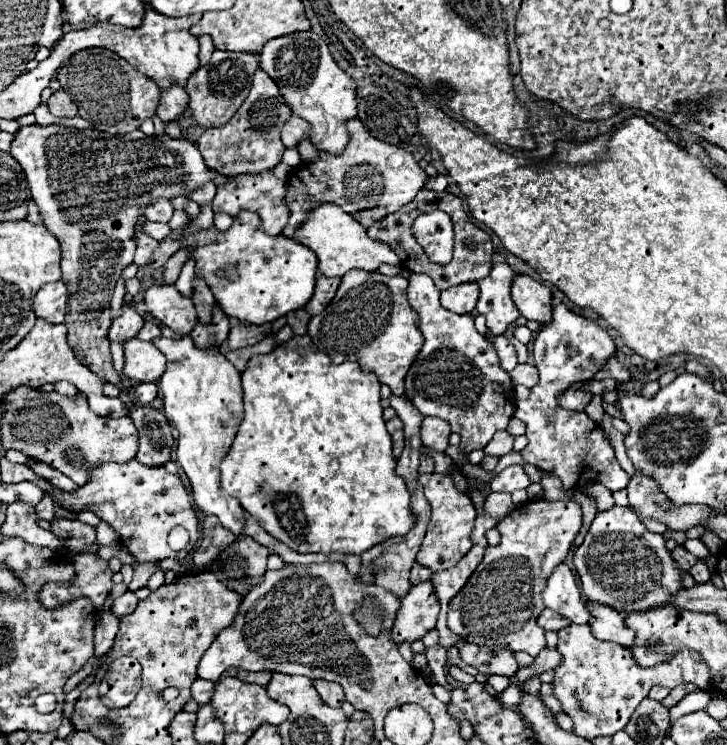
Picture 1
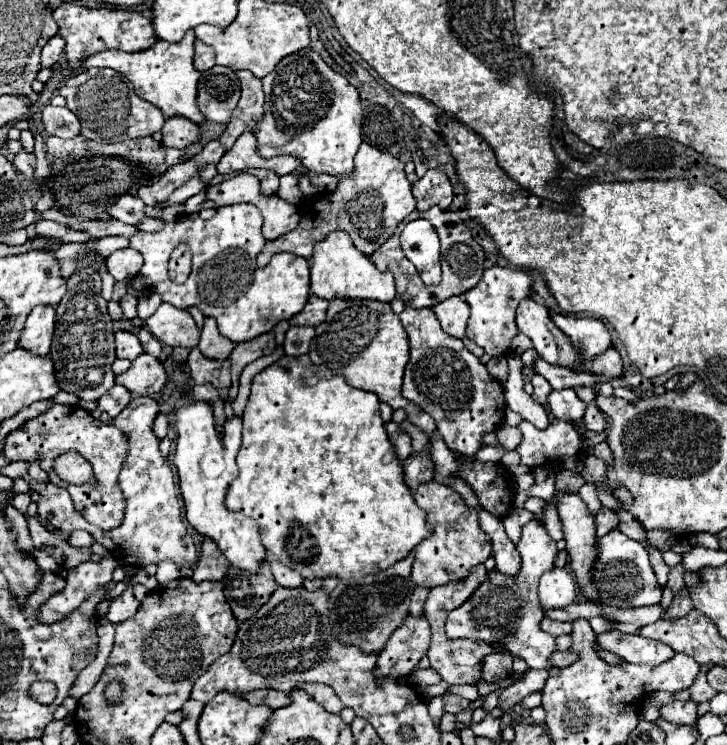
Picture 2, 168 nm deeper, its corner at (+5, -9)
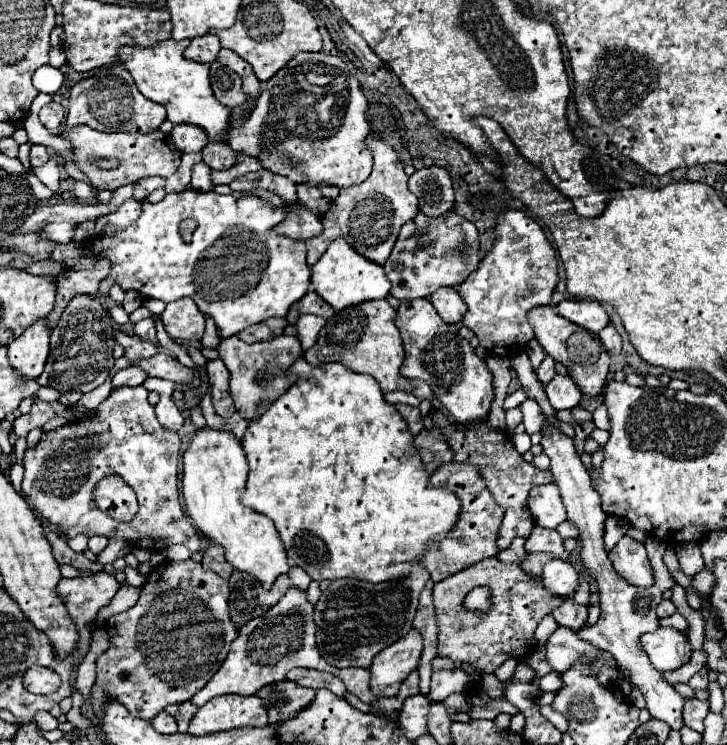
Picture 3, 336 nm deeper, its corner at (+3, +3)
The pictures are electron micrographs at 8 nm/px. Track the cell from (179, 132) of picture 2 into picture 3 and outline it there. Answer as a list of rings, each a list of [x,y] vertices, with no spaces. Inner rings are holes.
[[[176,124],[170,138],[180,152],[200,152],[208,142],[206,132],[194,124]]]

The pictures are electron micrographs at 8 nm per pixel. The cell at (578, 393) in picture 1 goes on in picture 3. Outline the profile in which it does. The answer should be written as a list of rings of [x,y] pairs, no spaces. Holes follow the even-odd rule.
[[[556,374],[548,384],[546,384],[546,394],[554,410],[570,410],[580,404],[582,392],[580,388],[572,382],[570,376],[560,376]]]

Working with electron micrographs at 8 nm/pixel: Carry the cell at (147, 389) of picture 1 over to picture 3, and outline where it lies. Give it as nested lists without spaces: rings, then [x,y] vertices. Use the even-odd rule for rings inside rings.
[[[144,386],[136,388],[116,388],[110,392],[110,396],[94,410],[98,418],[84,418],[80,422],[72,422],[66,426],[60,426],[52,430],[50,434],[42,434],[40,442],[32,448],[26,450],[24,454],[24,482],[22,482],[22,492],[26,496],[26,502],[30,508],[40,512],[48,522],[60,526],[60,532],[66,538],[74,538],[76,534],[104,534],[108,538],[122,538],[128,542],[140,542],[140,538],[160,538],[152,540],[154,546],[174,546],[174,544],[184,544],[192,552],[198,552],[200,548],[200,536],[196,534],[194,524],[190,518],[186,518],[182,504],[180,504],[180,494],[176,486],[176,474],[178,474],[178,454],[180,454],[180,436],[176,432],[164,430],[154,414],[154,406],[148,402],[148,390]],[[108,474],[118,474],[124,478],[128,486],[138,496],[140,510],[134,516],[132,522],[122,524],[118,520],[112,520],[108,514],[100,512],[94,502],[92,502],[92,488],[102,476]]]

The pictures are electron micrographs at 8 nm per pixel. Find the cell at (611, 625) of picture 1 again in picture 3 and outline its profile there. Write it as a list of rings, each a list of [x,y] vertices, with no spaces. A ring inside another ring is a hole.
[[[658,628],[656,632],[642,634],[642,650],[648,654],[652,666],[660,672],[676,670],[690,660],[688,638],[676,628]]]

